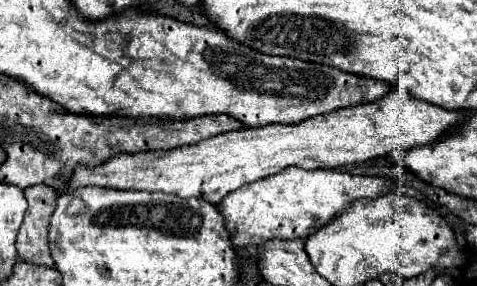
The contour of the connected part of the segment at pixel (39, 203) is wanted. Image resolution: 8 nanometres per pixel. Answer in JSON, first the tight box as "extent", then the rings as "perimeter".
{"extent":[17,184,57,266],"perimeter":[[[45,184],[29,186],[23,190],[29,202],[25,220],[17,234],[17,252],[23,262],[55,266],[49,252],[49,220],[53,216],[57,192]]]}

